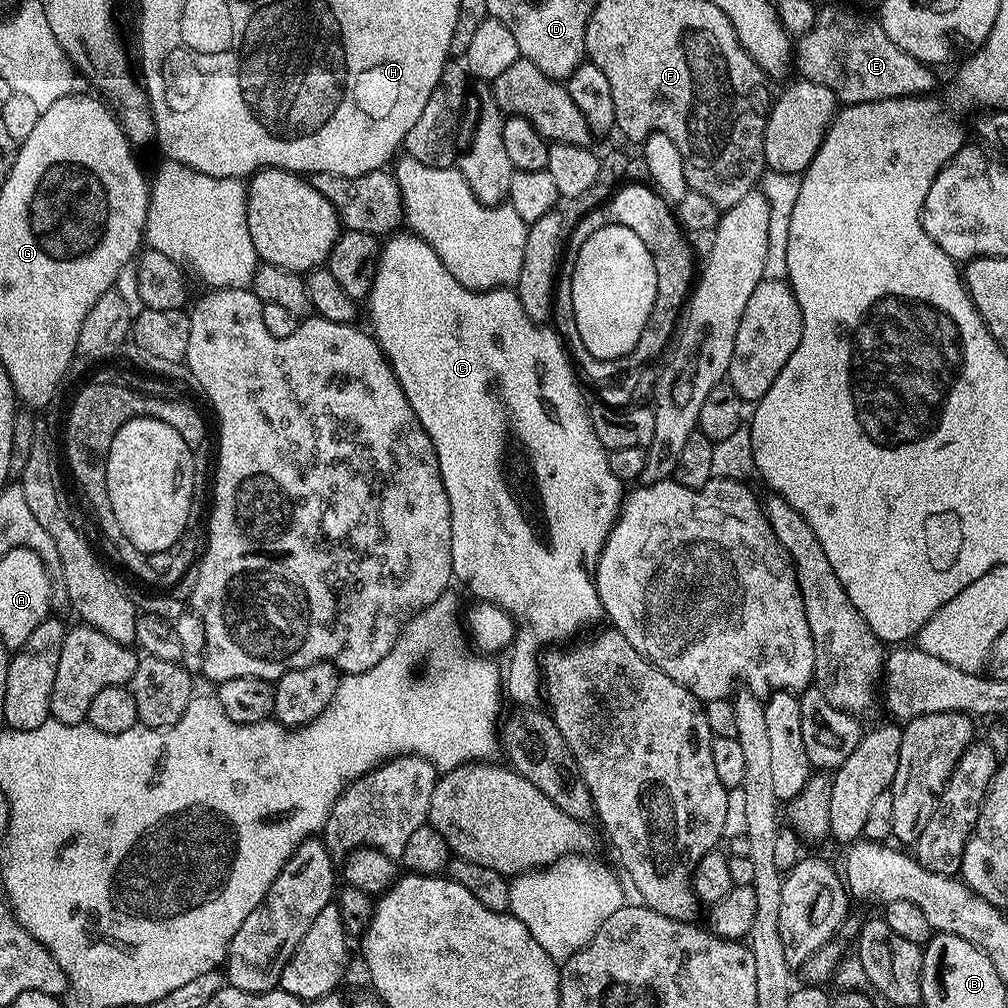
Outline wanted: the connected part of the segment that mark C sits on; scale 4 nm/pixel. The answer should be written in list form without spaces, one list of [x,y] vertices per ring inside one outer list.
[[[400,230],[389,235],[385,239],[388,241],[385,244],[383,241],[379,249],[376,273],[372,276],[372,289],[368,291],[366,297],[368,320],[372,323],[370,332],[376,343],[380,345],[380,349],[384,351],[384,359],[394,370],[418,422],[422,422],[422,430],[426,430],[426,434],[432,439],[434,454],[438,454],[438,470],[442,474],[442,486],[446,486],[446,498],[450,498],[453,577],[457,581],[461,580],[476,595],[477,601],[489,602],[505,608],[518,621],[516,638],[512,641],[510,649],[512,661],[509,662],[508,668],[506,664],[507,699],[509,696],[516,706],[536,706],[542,700],[542,664],[538,659],[538,653],[553,642],[564,642],[556,640],[564,640],[567,636],[574,635],[579,628],[586,627],[591,620],[601,619],[602,609],[596,589],[596,563],[602,554],[606,538],[620,514],[626,488],[621,481],[613,477],[608,465],[606,449],[594,434],[589,401],[584,401],[584,396],[576,385],[578,372],[560,333],[532,320],[522,306],[519,293],[511,287],[501,286],[483,290],[467,288],[462,282],[458,282],[458,278],[454,278],[454,274],[450,274],[450,270],[446,268],[435,250],[428,245],[428,241],[411,231],[404,231]]]

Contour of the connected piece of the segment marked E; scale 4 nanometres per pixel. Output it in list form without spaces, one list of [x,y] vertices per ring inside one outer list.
[[[823,8],[816,14],[816,21],[810,31],[799,37],[794,44],[794,68],[803,79],[826,86],[833,92],[841,105],[861,104],[875,100],[889,100],[899,96],[919,97],[920,92],[928,92],[935,86],[933,69],[921,64],[910,54],[906,54],[899,43],[880,25],[879,19],[859,16],[848,8]]]

